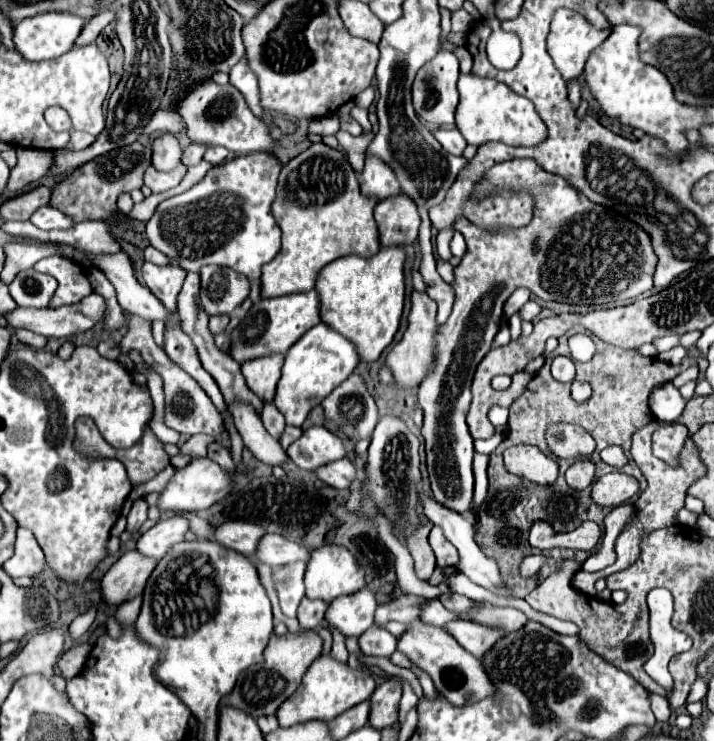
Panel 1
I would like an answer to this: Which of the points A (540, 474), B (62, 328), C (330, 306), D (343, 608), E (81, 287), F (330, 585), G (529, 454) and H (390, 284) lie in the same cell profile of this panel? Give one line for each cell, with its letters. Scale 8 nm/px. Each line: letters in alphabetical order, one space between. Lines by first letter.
A G
B
C H
D
E
F

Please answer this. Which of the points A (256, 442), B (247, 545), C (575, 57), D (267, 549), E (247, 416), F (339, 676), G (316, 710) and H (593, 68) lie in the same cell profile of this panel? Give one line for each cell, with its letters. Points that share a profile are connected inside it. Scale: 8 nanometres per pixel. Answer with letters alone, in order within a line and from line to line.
A E
B
C
D
F G
H

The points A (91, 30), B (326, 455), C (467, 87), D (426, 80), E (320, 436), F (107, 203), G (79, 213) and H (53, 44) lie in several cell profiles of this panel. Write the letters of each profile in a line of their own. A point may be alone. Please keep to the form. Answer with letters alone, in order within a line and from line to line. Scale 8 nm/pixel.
A
B E
C
D
F G
H

